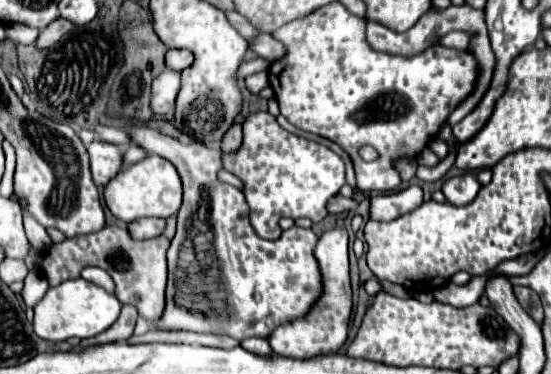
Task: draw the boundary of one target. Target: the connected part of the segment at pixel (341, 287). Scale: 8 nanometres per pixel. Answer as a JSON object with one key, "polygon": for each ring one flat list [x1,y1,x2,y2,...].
{"polygon":[[341,222,337,228,323,232,323,236,317,242,315,256,321,266,323,274,323,296,321,302,315,304,315,308,309,312,309,316,301,320,293,320,285,326,279,326,273,336,269,338,269,344,279,356,287,358,313,358,313,356,323,356,323,354,333,354,337,352,345,340,347,340,347,328,349,328,349,318,351,318,351,282,349,282,349,256,347,256,347,242,349,236]]}

